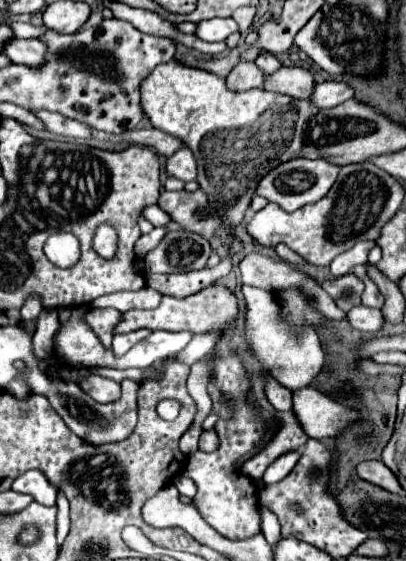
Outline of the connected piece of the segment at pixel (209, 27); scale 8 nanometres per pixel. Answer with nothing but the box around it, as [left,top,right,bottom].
[197,17,239,41]

